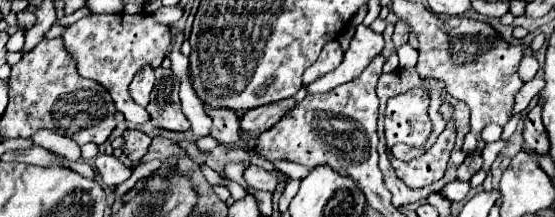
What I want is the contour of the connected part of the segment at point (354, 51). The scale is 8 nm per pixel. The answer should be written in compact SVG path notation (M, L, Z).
M359 24L357 32L351 40L349 50L345 52L343 62L329 72L327 76L321 76L319 80L307 84L307 92L309 94L317 94L317 92L329 92L333 88L337 88L339 84L345 84L349 80L353 80L355 76L359 76L359 72L363 72L363 68L373 60L375 54L379 54L383 50L383 34L373 32L369 26Z

